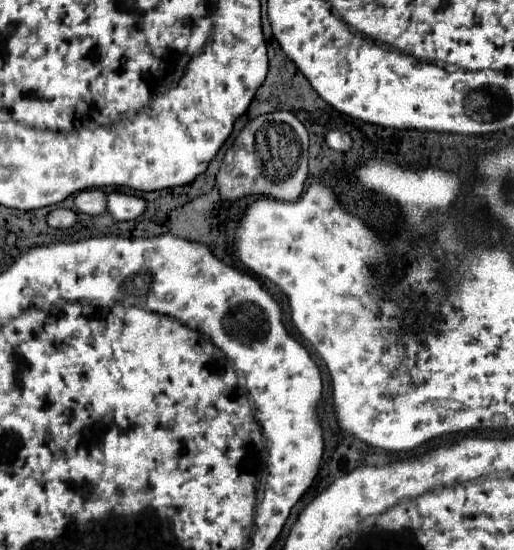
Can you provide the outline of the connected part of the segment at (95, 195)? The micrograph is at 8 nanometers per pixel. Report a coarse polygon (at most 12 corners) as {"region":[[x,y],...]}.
{"region":[[87,189],[75,195],[75,209],[87,215],[105,213],[105,193]]}

